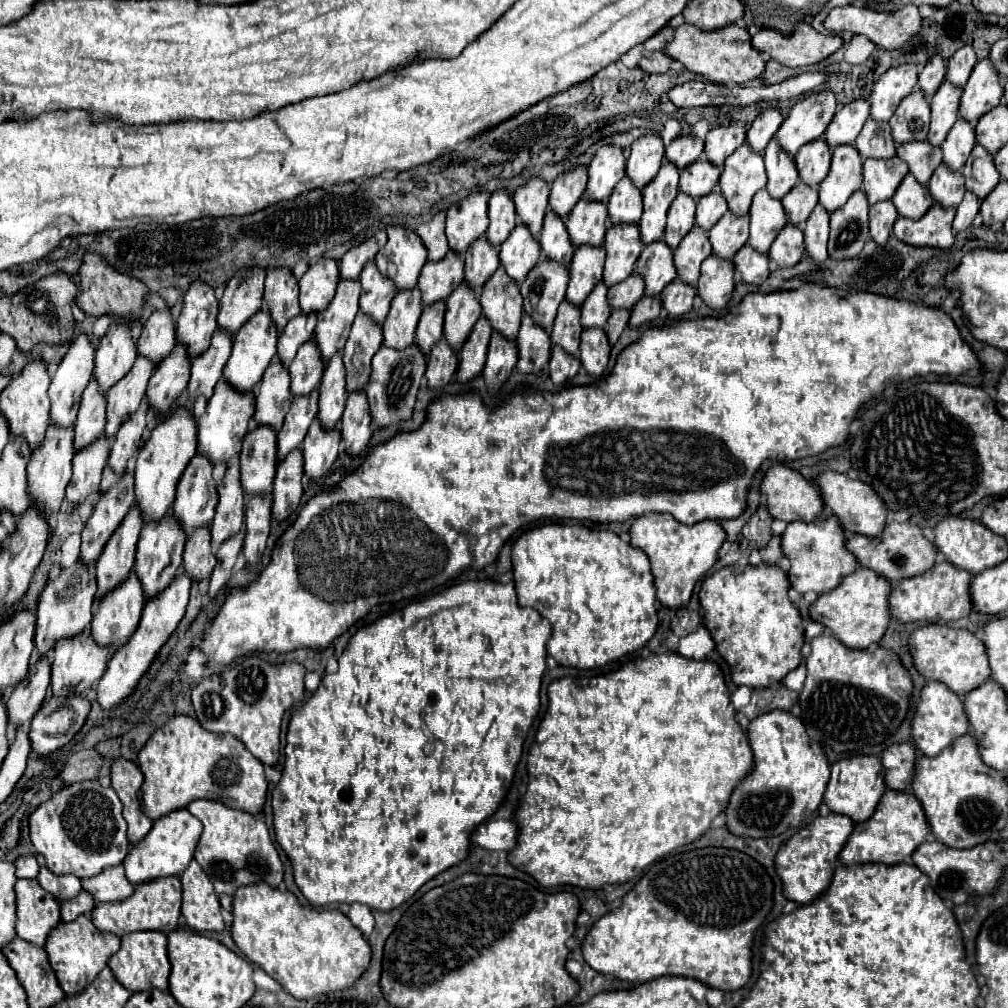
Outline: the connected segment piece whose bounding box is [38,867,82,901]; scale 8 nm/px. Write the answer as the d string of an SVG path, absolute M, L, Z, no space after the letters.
M46 867L40 869L38 883L42 885L42 889L52 893L58 901L68 901L68 899L80 895L80 891L82 891L82 881L78 877L58 877L58 875L50 873Z

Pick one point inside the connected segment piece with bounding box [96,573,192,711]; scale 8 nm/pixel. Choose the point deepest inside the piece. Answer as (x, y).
(129, 665)

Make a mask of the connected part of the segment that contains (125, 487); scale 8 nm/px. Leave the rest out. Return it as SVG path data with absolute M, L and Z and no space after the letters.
M118 477L116 485L100 495L90 519L86 521L80 551L82 565L86 565L88 569L96 565L104 545L130 511L130 505L134 505L134 479Z

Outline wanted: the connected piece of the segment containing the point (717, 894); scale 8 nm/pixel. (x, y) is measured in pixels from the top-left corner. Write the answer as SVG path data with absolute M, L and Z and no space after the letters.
M706 847L668 855L648 869L638 885L622 899L622 905L594 923L582 943L586 963L598 973L612 973L624 981L650 981L662 975L694 977L712 989L742 989L752 975L752 945L756 929L766 921L774 905L774 881L762 863L750 855Z

